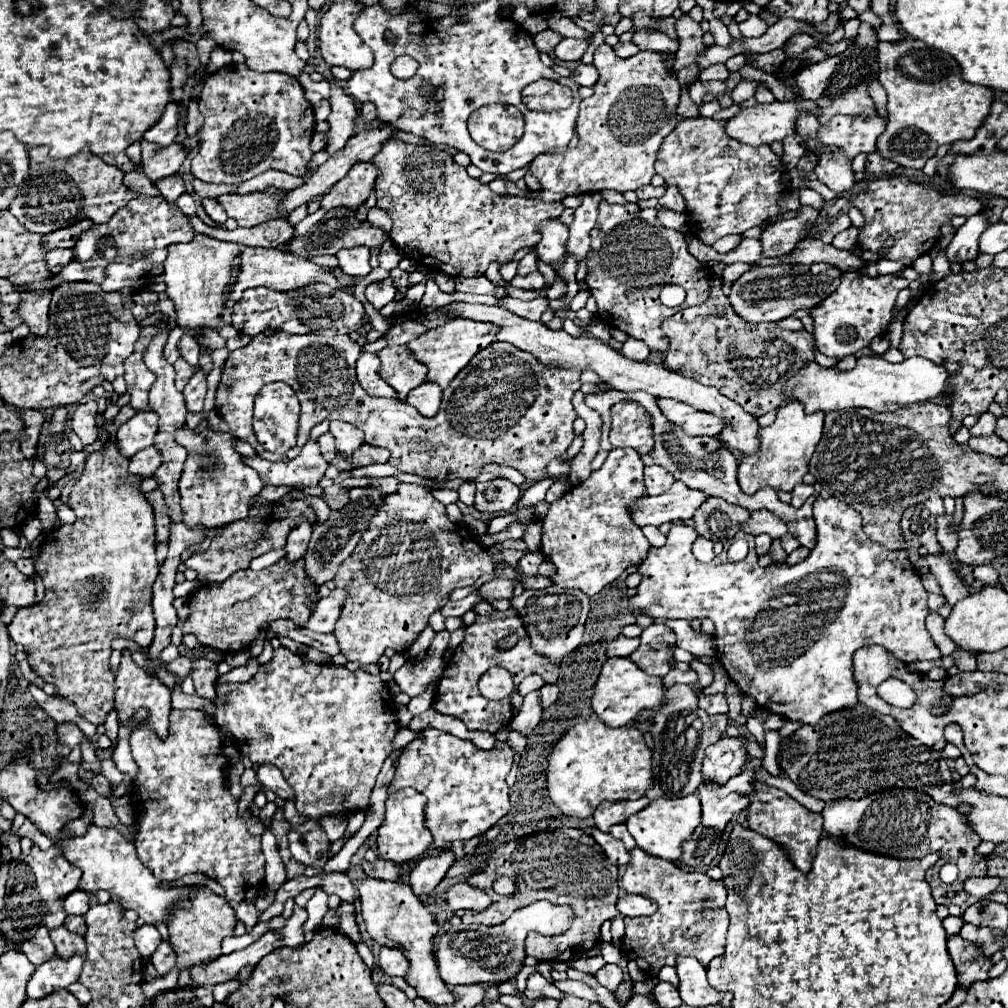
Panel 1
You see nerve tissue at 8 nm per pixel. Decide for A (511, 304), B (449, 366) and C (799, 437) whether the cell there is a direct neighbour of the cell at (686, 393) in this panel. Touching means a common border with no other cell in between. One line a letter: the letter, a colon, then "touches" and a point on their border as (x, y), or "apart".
A: touches (517, 314)
B: touches (479, 322)
C: touches (757, 446)

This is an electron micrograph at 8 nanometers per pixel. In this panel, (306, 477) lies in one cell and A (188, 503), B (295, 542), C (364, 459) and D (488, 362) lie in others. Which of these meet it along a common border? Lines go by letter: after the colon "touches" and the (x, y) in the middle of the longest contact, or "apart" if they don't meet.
A: touches (252, 468)
B: apart
C: apart
D: touches (281, 461)

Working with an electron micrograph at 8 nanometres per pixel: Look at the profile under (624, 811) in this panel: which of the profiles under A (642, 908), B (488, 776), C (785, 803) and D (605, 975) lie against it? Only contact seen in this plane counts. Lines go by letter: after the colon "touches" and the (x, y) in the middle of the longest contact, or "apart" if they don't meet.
A: apart
B: apart
C: apart
D: apart

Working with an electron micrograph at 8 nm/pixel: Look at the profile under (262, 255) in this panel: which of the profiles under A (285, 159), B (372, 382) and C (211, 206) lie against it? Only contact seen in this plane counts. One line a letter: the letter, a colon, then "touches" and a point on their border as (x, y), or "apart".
A: apart
B: apart
C: apart

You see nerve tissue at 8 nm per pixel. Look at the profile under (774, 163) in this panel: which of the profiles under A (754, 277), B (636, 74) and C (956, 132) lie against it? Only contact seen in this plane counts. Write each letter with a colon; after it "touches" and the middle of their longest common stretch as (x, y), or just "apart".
A: apart
B: touches (661, 146)
C: apart

